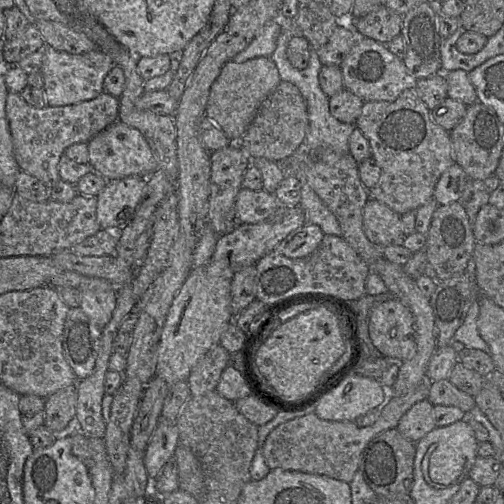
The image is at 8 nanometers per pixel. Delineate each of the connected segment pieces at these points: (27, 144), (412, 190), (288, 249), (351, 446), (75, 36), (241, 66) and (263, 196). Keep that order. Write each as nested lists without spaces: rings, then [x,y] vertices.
[[[9,92],[5,112],[13,142],[13,152],[20,171],[39,179],[48,189],[60,180],[59,159],[64,151],[76,143],[88,141],[115,123],[119,117],[119,98],[101,93],[81,103],[44,108],[29,105],[20,94]]]
[[[404,90],[395,101],[364,102],[356,127],[369,141],[371,157],[381,169],[377,184],[369,190],[369,197],[382,202],[399,215],[415,212],[431,200],[438,179],[455,163],[450,131],[446,131],[433,121],[431,109],[426,107],[414,90]]]
[[[305,224],[292,231],[274,249],[287,258],[304,258],[312,254],[323,239],[321,228],[314,224]]]
[[[425,380],[413,392],[390,396],[380,408],[380,417],[372,426],[360,427],[355,421],[320,419],[314,412],[277,426],[267,436],[263,454],[270,469],[284,469],[319,474],[350,483],[359,469],[361,456],[368,443],[378,434],[397,427],[401,417],[417,402],[427,399],[429,381]]]
[[[37,20],[45,45],[58,51],[78,55],[97,49],[95,43],[84,33],[74,31],[66,25],[47,20]]]
[[[257,57],[243,63],[227,62],[211,86],[205,115],[232,141],[237,142],[247,131],[261,103],[281,82],[278,69],[270,57]]]
[[[241,187],[235,200],[239,223],[256,224],[266,220],[285,206],[274,193]]]

